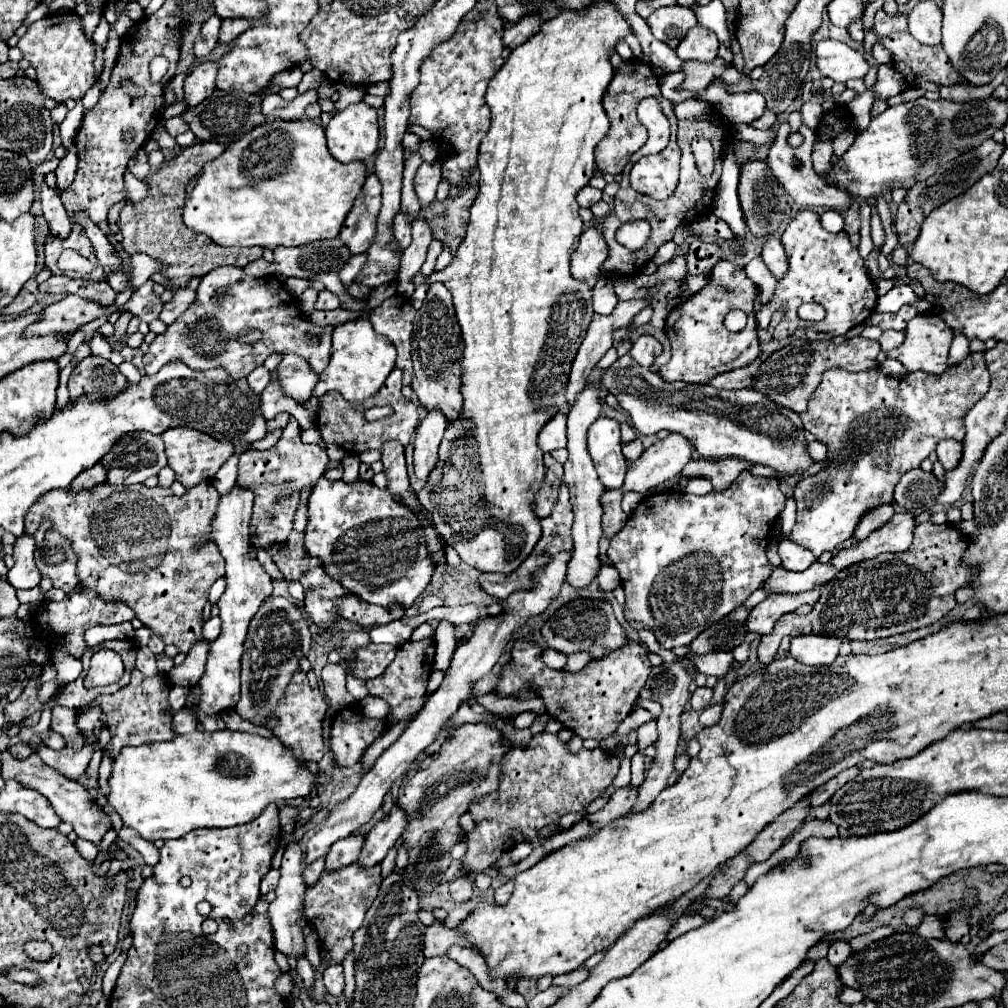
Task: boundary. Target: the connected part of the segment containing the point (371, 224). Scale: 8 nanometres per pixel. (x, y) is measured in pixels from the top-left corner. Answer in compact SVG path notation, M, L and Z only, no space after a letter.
M368 175L362 193L358 195L354 209L348 213L344 227L340 231L342 243L352 255L368 251L376 235L376 215L380 211L380 191L382 185L376 175Z

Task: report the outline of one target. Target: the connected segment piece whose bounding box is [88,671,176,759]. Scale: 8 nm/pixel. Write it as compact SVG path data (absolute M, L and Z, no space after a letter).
M132 671L132 679L126 687L122 687L114 695L100 695L88 705L98 705L102 711L108 711L108 729L112 733L112 739L104 747L104 751L110 755L110 759L114 759L126 745L140 745L146 741L168 741L176 737L176 733L172 731L172 713L168 707L170 687L172 683L166 675L156 673L154 677L146 677L140 671Z

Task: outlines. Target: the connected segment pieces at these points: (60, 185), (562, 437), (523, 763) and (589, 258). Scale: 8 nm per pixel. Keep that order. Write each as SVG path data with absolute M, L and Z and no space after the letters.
M68 151L68 155L64 159L60 159L60 165L56 169L56 189L58 191L66 191L76 175L76 165L78 165L78 157Z
M558 411L538 433L538 447L544 453L566 447L566 413Z
M538 733L532 737L530 745L526 747L512 747L510 753L504 757L504 777L500 783L500 789L472 805L480 807L478 815L474 817L478 821L476 829L464 837L468 843L468 853L464 857L466 871L484 871L488 869L504 851L506 851L506 841L512 839L514 843L530 841L532 845L542 845L542 839L538 837L538 831L550 823L556 823L562 815L566 813L578 813L584 811L588 803L594 799L602 797L606 787L612 783L620 769L620 759L614 753L602 751L602 749L580 749L578 753L570 753L568 745L558 739L558 735L552 733Z
M586 229L580 237L576 251L572 253L572 277L574 279L594 279L603 275L602 261L608 257L609 247L596 229Z

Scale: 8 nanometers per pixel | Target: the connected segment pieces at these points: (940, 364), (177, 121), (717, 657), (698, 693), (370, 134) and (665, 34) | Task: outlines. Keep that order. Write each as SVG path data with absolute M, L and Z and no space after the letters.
M920 313L906 327L906 341L888 359L900 361L908 371L944 373L952 339L952 329L938 315Z
M170 117L170 119L166 119L166 121L164 121L164 127L166 127L166 131L168 131L170 135L174 135L174 137L188 131L188 125L186 125L186 121L184 121L182 117Z
M714 651L708 655L700 655L700 657L692 655L692 659L694 659L700 673L714 675L714 677L724 677L734 663L732 653L722 653L722 651Z
M698 687L694 693L692 693L692 699L690 699L690 705L694 711L702 711L710 705L710 699L712 699L712 689L710 687Z
M364 101L338 111L326 125L328 149L340 163L364 161L378 149L380 129L376 109Z
M682 5L660 7L646 21L652 35L672 49L676 49L684 35L688 33L688 29L692 29L698 23L694 11Z

